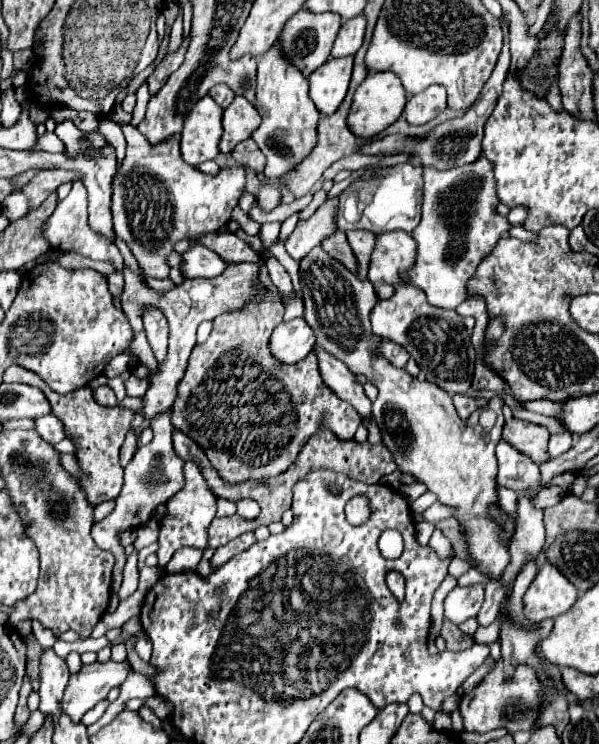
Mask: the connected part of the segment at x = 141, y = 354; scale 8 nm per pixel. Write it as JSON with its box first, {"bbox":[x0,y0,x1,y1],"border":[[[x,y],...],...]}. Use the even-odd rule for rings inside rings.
{"bbox":[125,332,157,374],"border":[[[143,332],[133,334],[133,340],[131,340],[129,348],[125,348],[125,352],[129,352],[131,356],[143,360],[145,364],[149,364],[149,368],[151,368],[153,374],[157,372],[157,360],[155,360],[155,356],[151,352],[151,346],[149,346],[149,342],[147,342],[147,338],[145,338]]]}

